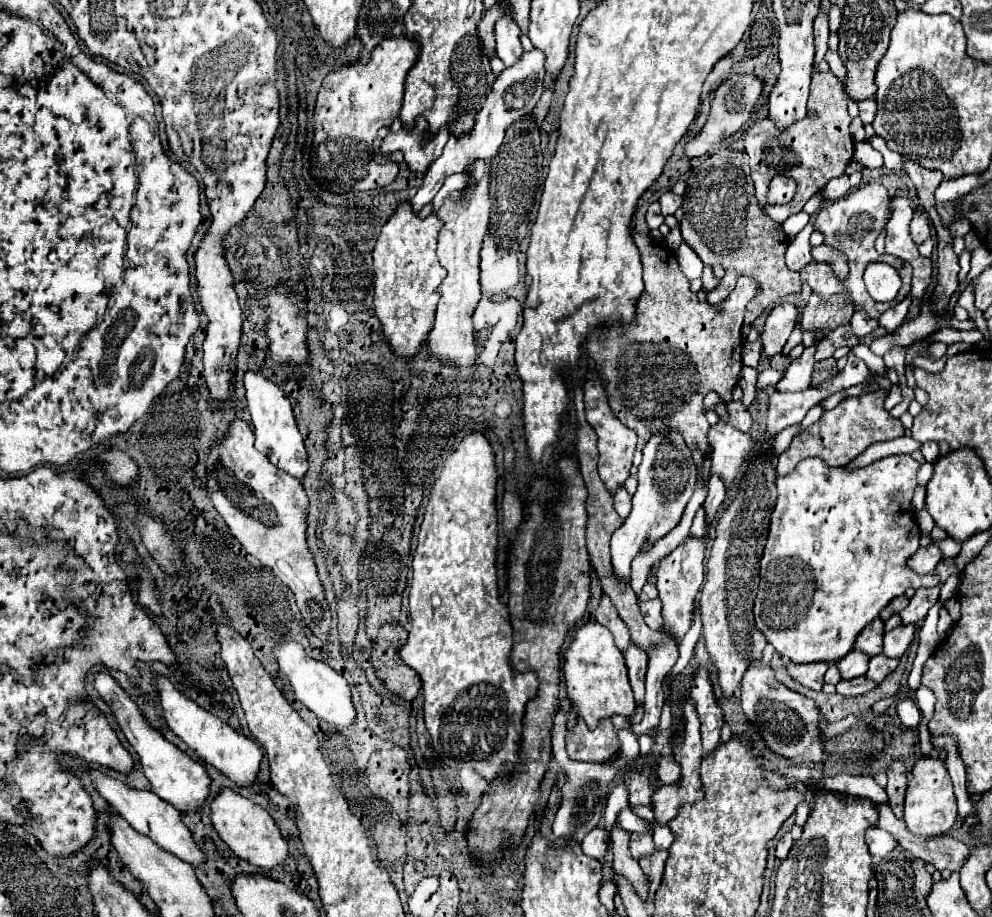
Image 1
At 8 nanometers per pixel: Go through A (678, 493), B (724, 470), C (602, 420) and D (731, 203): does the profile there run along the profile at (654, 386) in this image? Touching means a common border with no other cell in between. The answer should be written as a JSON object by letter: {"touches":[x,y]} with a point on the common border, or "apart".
{"A":{"touches":[663,430]},"B":{"touches":[708,438]},"C":{"touches":[616,415]},"D":{"touches":[734,287]}}

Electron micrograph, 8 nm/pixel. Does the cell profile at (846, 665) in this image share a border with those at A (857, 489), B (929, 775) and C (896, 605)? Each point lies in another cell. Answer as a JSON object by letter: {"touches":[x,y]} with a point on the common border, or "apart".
{"A":{"touches":[845,656]},"B":"apart","C":"apart"}

